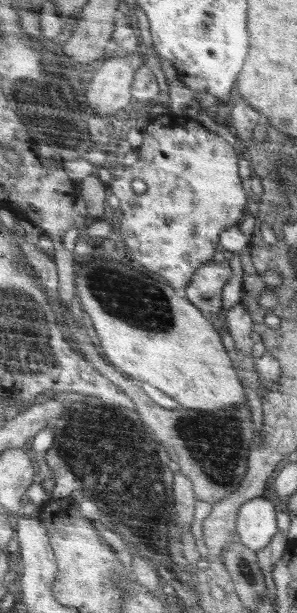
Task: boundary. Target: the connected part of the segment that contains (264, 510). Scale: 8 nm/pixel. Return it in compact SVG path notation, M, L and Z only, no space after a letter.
M268 497L256 498L242 504L236 522L237 536L239 537L239 540L247 548L250 548L255 552L266 547L266 545L270 543L272 536L280 531L280 529L278 529L278 517L276 517L276 513L280 511L281 507L281 504L276 504L276 501L268 500Z

